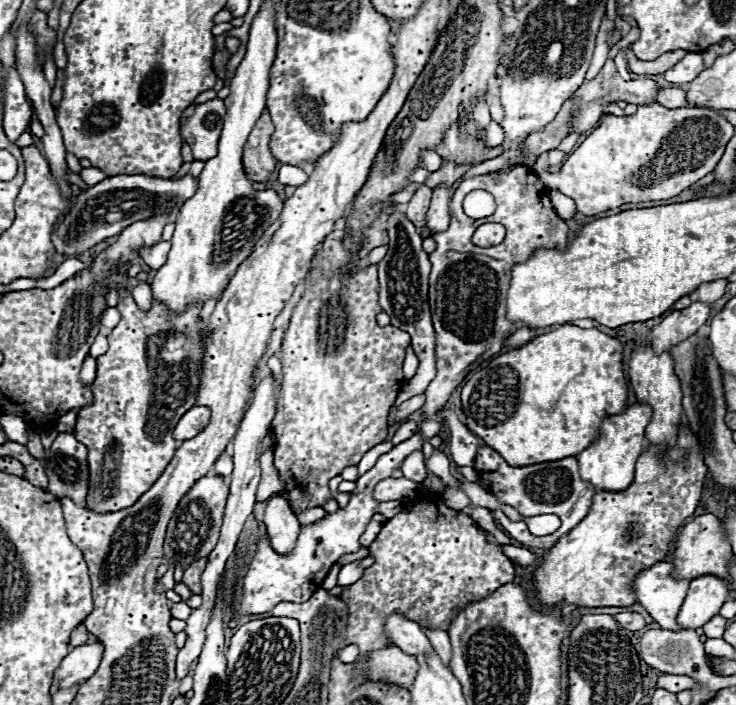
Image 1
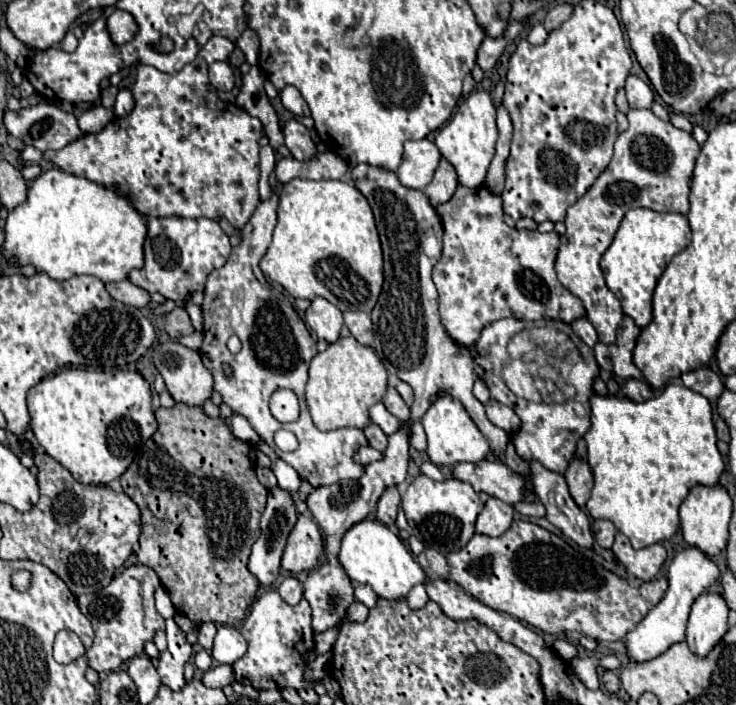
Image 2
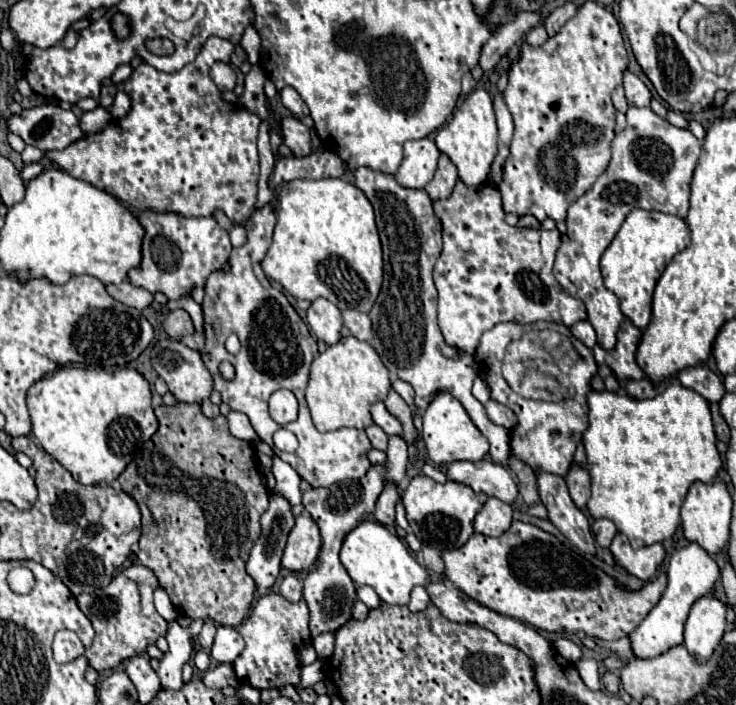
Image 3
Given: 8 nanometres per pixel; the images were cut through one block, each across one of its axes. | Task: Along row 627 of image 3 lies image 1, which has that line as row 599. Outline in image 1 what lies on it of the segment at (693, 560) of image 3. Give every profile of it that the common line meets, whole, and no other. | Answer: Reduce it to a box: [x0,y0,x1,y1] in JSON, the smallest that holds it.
[634,562,688,630]

